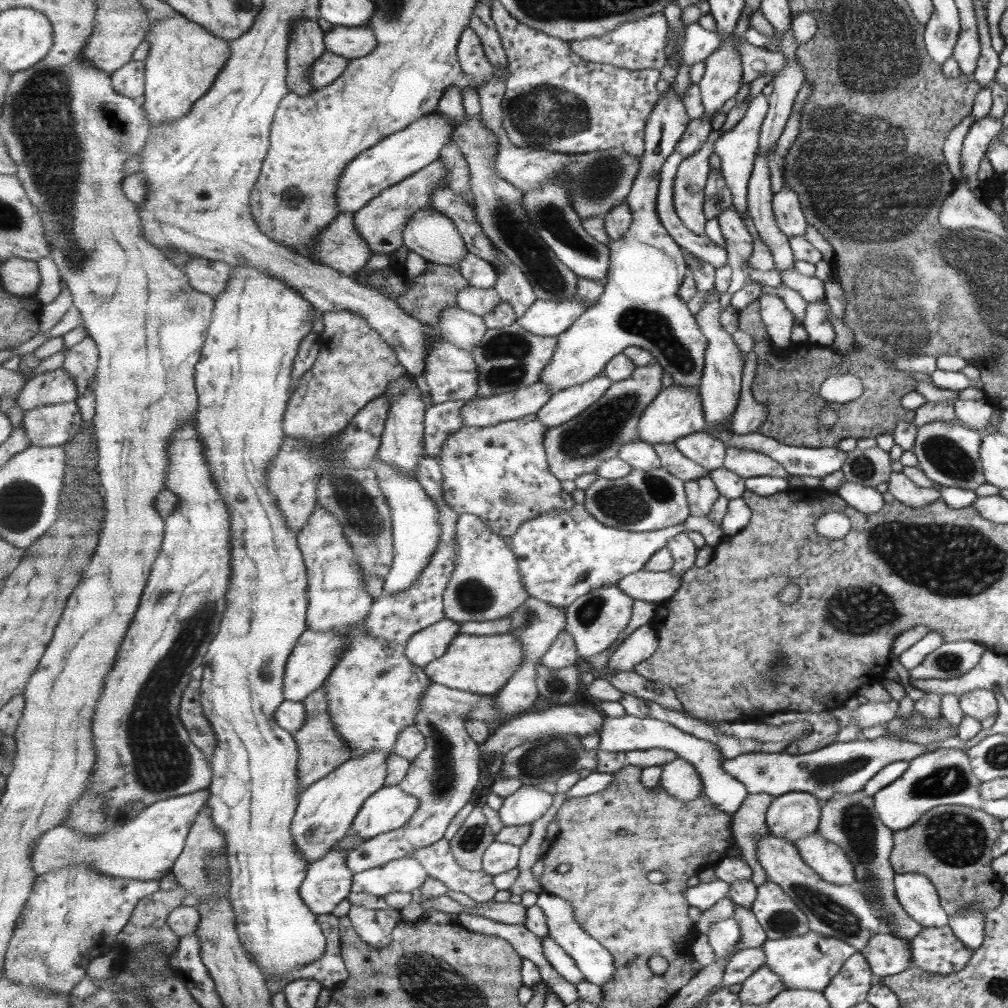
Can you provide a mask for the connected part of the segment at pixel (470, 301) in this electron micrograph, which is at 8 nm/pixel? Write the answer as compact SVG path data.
M468 286L458 294L458 307L483 317L493 314L503 300L493 288L477 288Z

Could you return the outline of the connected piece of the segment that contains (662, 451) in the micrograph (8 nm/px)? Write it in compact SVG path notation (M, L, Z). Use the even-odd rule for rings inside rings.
M673 443L655 444L654 448L662 458L662 467L680 480L690 482L691 480L699 480L703 476L711 476L711 471L707 471L697 462L687 459Z

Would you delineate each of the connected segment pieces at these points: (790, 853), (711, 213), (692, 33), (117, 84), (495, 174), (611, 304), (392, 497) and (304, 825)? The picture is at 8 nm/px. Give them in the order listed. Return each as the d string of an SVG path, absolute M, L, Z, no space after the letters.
M756 834L755 856L766 878L778 884L782 891L802 909L809 922L810 931L843 940L856 952L865 948L871 936L886 933L885 927L879 923L869 903L855 886L831 884L821 880L818 873L805 863L791 841L769 834Z
M713 169L706 184L706 202L704 213L708 219L718 217L733 205L733 195L722 171Z
M691 24L686 30L685 43L681 50L682 52L682 64L693 66L698 62L707 60L723 43L732 42L731 38L735 38L734 32L731 35L721 35L718 31L707 31L703 26L697 24Z
M131 61L123 68L119 68L112 75L112 83L114 84L115 92L122 93L123 96L129 96L134 99L139 105L143 106L146 101L146 62Z
M481 115L465 119L454 127L454 141L462 148L469 163L471 190L479 222L487 237L500 248L521 270L533 285L539 299L566 301L576 297L579 276L563 264L554 250L532 226L532 220L523 204L524 192L505 180L497 170L498 138L483 122Z
M675 82L669 83L669 86L646 126L646 151L641 157L642 167L625 202L633 222L631 229L612 243L613 255L604 293L569 330L558 336L557 352L539 380L549 385L553 392L597 378L614 356L621 355L633 345L652 352L675 383L699 388L702 384L708 338L687 301L679 297L679 288L691 270L689 258L684 248L670 236L658 215L663 165L675 152L691 122L686 105L675 92Z
M379 459L376 460L374 470L393 517L395 556L390 576L385 583L385 595L392 595L413 587L415 580L419 580L431 566L442 538L441 511L417 478L409 477L399 467Z
M373 751L362 757L353 757L302 792L291 828L295 844L308 864L321 860L341 839L350 834L355 817L366 800L384 787L390 755L383 751Z

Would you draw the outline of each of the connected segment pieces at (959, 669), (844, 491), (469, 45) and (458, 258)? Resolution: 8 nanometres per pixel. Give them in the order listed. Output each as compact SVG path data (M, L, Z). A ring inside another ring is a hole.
M959 640L951 642L943 642L933 652L930 652L915 667L908 671L909 678L940 678L946 679L956 677L957 675L966 673L979 659L984 647L979 643Z
M841 481L841 485L836 488L833 494L863 514L875 514L883 507L883 500L879 491L853 482Z
M470 27L462 33L458 44L458 57L462 64L462 72L467 73L475 82L484 82L494 71L480 36Z
M433 206L417 211L407 223L403 236L406 248L409 251L420 254L428 262L445 264L447 266L459 266L468 253L466 240L459 233L458 226L454 223L454 220L435 210Z

